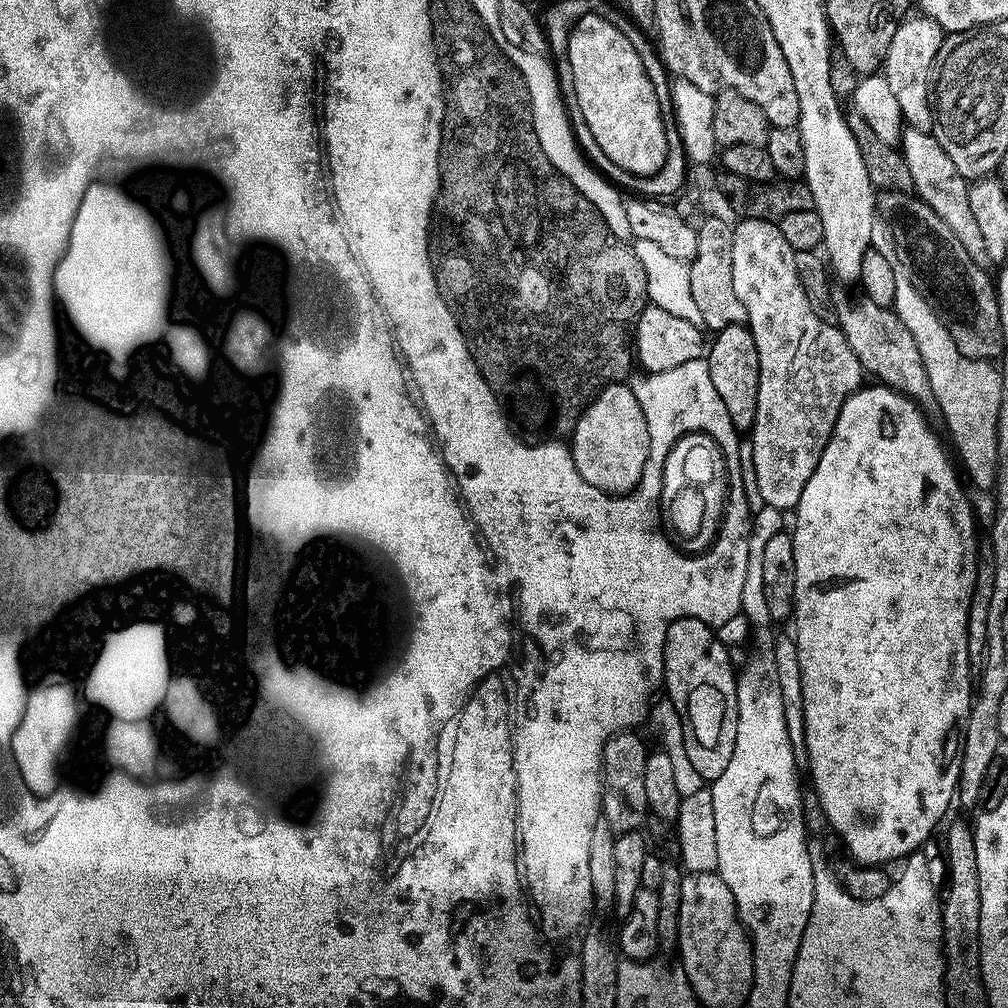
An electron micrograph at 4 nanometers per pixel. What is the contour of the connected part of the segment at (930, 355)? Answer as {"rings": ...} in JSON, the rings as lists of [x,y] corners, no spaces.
{"rings":[[[877,222],[872,227],[872,246],[890,258],[894,264],[894,286],[896,287],[895,311],[908,325],[910,334],[917,336],[918,352],[930,378],[935,405],[944,414],[948,428],[960,451],[964,468],[976,488],[995,489],[998,467],[1001,465],[998,450],[998,412],[1002,406],[1002,378],[1000,369],[988,360],[972,360],[963,356],[946,326],[937,318],[927,300],[916,291],[906,270],[898,264],[896,247],[892,245],[892,230],[887,223]]]}

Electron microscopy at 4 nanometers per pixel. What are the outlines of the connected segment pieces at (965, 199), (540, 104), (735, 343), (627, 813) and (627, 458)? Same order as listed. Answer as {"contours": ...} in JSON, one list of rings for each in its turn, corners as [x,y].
{"contours":[[[[905,127],[902,151],[906,166],[910,170],[911,187],[914,189],[915,195],[919,196],[921,200],[925,200],[934,210],[934,214],[938,214],[938,218],[942,218],[946,222],[946,226],[950,226],[954,238],[958,242],[962,242],[966,254],[970,254],[970,258],[975,264],[987,265],[989,259],[986,238],[982,238],[982,230],[978,226],[978,221],[974,219],[973,211],[970,210],[969,181],[960,173],[958,166],[954,166],[954,162],[950,160],[950,154],[946,154],[939,139],[931,132]]],[[[528,50],[528,72],[524,72],[524,76],[528,76],[528,85],[532,88],[534,108],[536,108],[536,126],[538,126],[538,134],[542,138],[543,152],[550,154],[550,160],[554,160],[570,176],[575,189],[600,214],[608,217],[608,204],[600,204],[600,184],[609,184],[609,179],[581,152],[574,137],[568,111],[559,88],[558,80],[560,76],[555,65],[547,55]]],[[[743,324],[726,326],[711,337],[706,359],[710,366],[710,382],[714,382],[714,390],[718,390],[718,398],[722,398],[733,427],[736,430],[751,429],[758,406],[760,377],[758,346],[754,346],[754,334]]],[[[632,730],[613,732],[598,761],[598,808],[614,834],[635,832],[650,816],[646,802],[646,758],[650,748],[636,735]]],[[[627,383],[608,384],[596,393],[572,429],[571,440],[572,467],[590,488],[613,494],[627,494],[643,481],[646,458],[650,454],[650,430],[646,426],[646,414],[642,414],[642,406],[638,406],[638,398]]]]}

